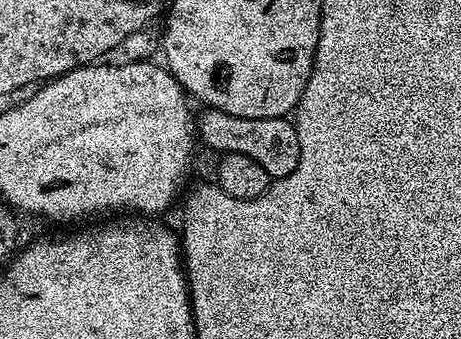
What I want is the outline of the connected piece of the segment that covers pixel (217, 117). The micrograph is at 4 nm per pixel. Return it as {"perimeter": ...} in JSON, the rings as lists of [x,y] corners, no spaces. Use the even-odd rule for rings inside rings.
{"perimeter":[[[210,108],[200,111],[195,118],[195,128],[202,145],[204,142],[209,149],[219,150],[220,155],[249,156],[249,160],[257,160],[273,180],[289,176],[289,172],[297,168],[297,160],[301,160],[301,143],[297,141],[297,128],[290,117],[253,120],[245,116],[229,116],[229,112]]]}

